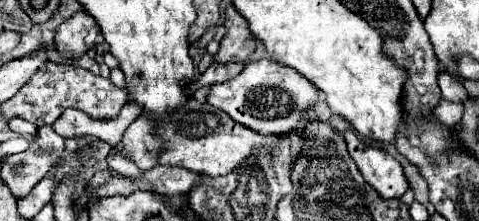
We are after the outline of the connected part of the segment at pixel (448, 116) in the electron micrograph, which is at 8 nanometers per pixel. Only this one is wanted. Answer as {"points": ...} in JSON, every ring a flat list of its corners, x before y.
{"points":[[440,101,440,105,434,109,434,115,438,117,438,121,442,121,448,129,452,129,454,123,458,123,458,119,462,119,462,103,450,103,450,101]]}

